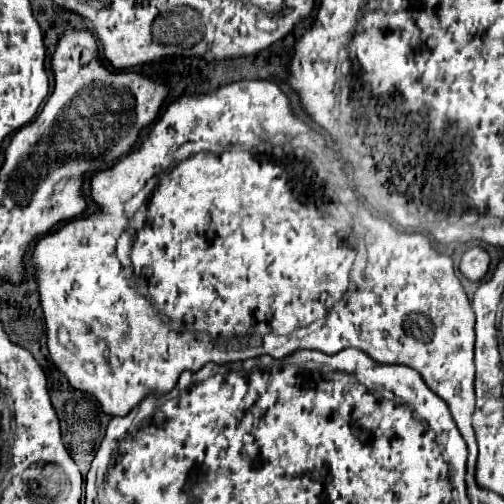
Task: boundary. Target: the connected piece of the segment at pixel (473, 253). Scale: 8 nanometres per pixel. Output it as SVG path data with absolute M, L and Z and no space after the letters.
M472 248L462 256L460 272L470 282L482 282L488 272L488 264L490 264L488 254L482 248Z

